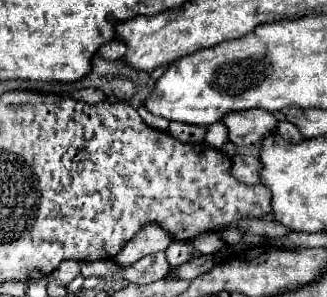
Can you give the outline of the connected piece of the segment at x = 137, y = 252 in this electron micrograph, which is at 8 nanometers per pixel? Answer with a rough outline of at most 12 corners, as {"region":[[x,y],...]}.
{"region":[[143,226],[115,260],[131,266],[173,240],[159,226]]}

